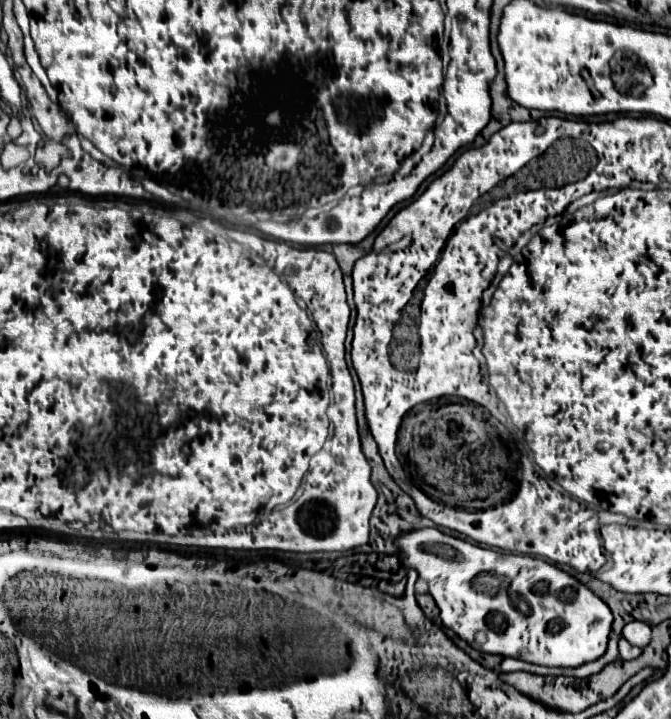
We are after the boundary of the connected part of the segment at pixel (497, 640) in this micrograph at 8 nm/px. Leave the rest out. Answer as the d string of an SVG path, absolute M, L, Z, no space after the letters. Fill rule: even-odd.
M435 528L401 532L393 544L399 552L401 564L405 568L413 568L419 578L427 582L429 594L441 612L439 616L443 624L459 638L469 642L475 650L511 656L539 666L575 668L599 658L607 648L613 622L607 604L601 602L585 584L545 560L483 548ZM477 634L485 634L485 640L477 640Z

